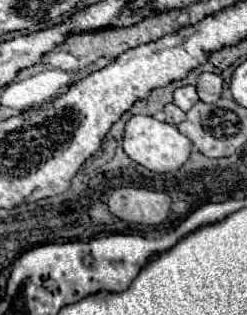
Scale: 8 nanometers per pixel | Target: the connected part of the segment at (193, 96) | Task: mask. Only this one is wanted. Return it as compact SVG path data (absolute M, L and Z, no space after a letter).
M181 86L175 90L173 94L173 102L181 108L181 110L189 110L195 102L199 100L199 94L197 94L197 88L195 86Z

